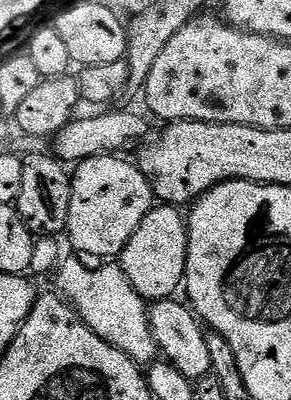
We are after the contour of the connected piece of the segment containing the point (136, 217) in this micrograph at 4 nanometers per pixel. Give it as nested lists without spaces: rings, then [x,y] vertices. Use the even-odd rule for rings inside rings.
[[[117,153],[93,156],[76,164],[72,172],[73,188],[71,189],[71,213],[67,234],[73,242],[74,252],[82,256],[94,255],[94,260],[109,261],[112,257],[120,256],[121,251],[130,241],[132,234],[139,228],[140,222],[147,217],[155,206],[153,187],[147,181],[147,177],[141,172],[136,162],[120,159]]]

